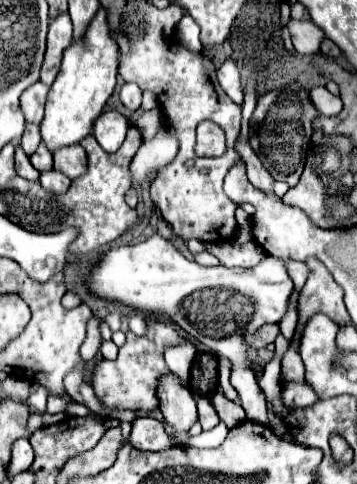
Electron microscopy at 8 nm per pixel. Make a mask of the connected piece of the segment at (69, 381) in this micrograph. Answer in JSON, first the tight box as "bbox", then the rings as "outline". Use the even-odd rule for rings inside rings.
{"bbox":[64,370,84,404],"outline":[[[73,370],[64,378],[64,386],[69,396],[74,398],[74,401],[84,404],[84,400],[80,394],[80,388],[83,384],[83,376],[78,370]]]}

